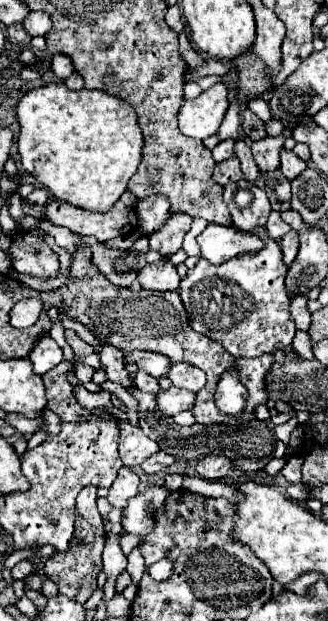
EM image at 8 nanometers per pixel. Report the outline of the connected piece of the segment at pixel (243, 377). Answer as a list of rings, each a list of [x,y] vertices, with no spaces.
[[[264,354],[260,358],[244,358],[244,370],[238,370],[240,382],[248,388],[248,400],[246,400],[246,412],[242,418],[256,418],[254,406],[260,402],[266,402],[266,390],[264,390],[264,376],[270,370],[274,362],[272,354]]]

